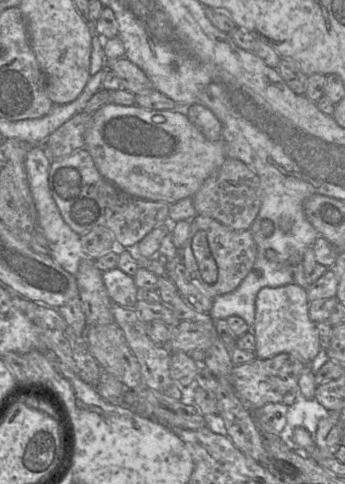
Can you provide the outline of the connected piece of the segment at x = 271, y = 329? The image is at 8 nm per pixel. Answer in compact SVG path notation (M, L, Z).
M295 283L265 287L258 292L254 321L257 358L268 359L281 353L289 353L305 363L313 361L322 348L316 323L309 318L309 304L306 289Z

